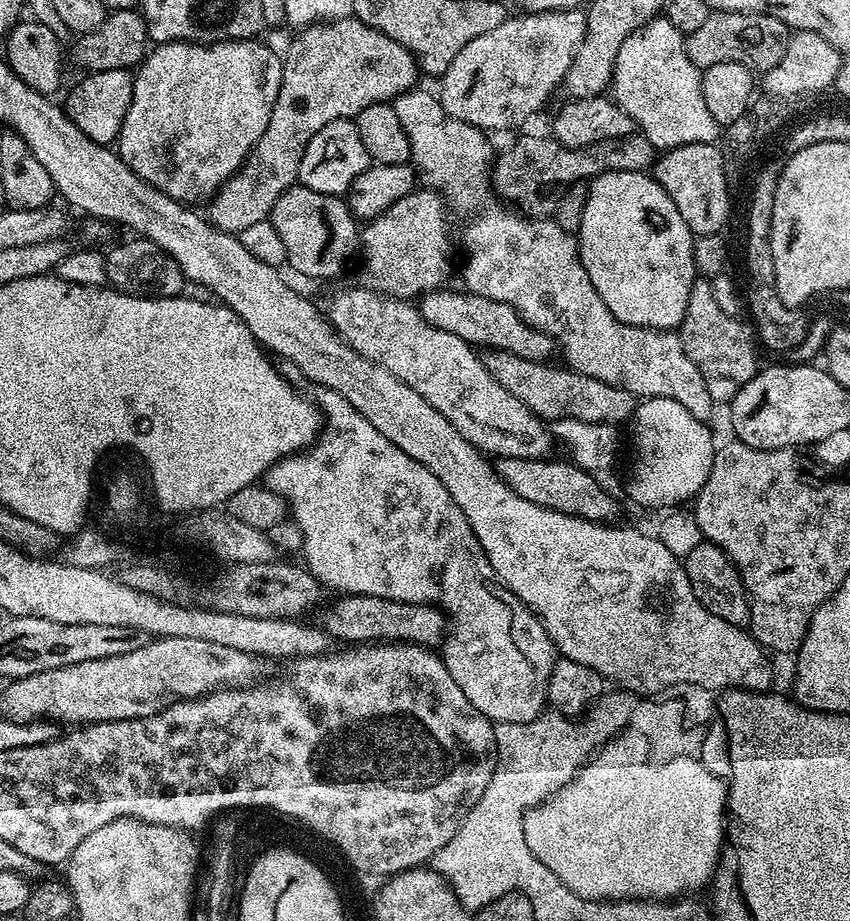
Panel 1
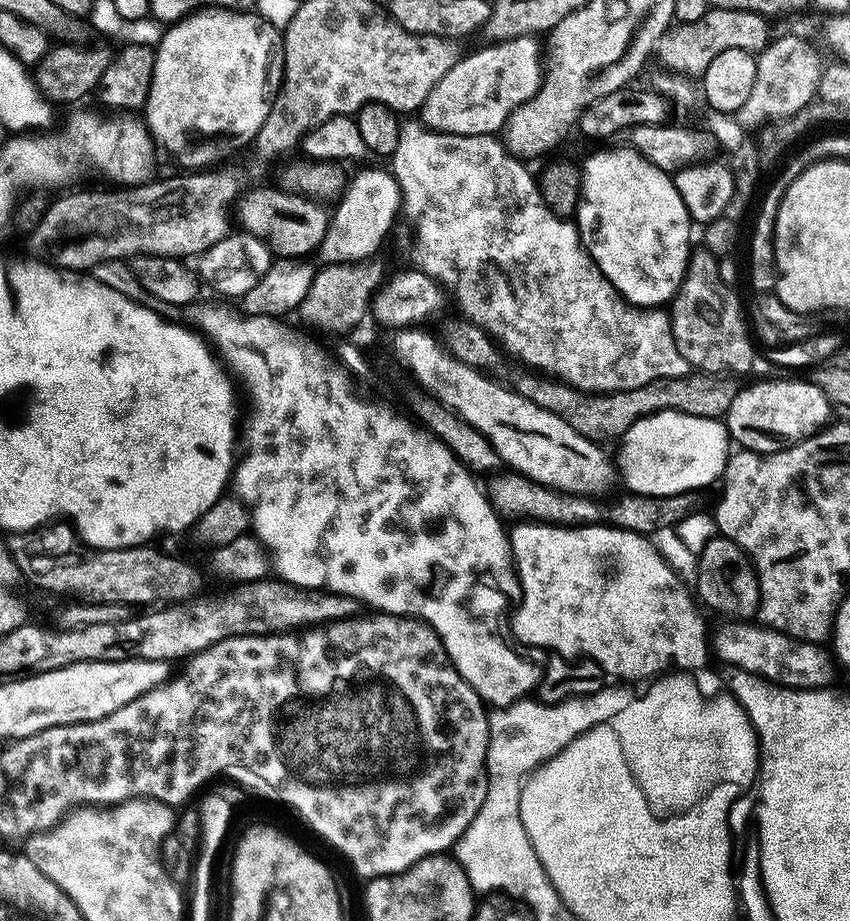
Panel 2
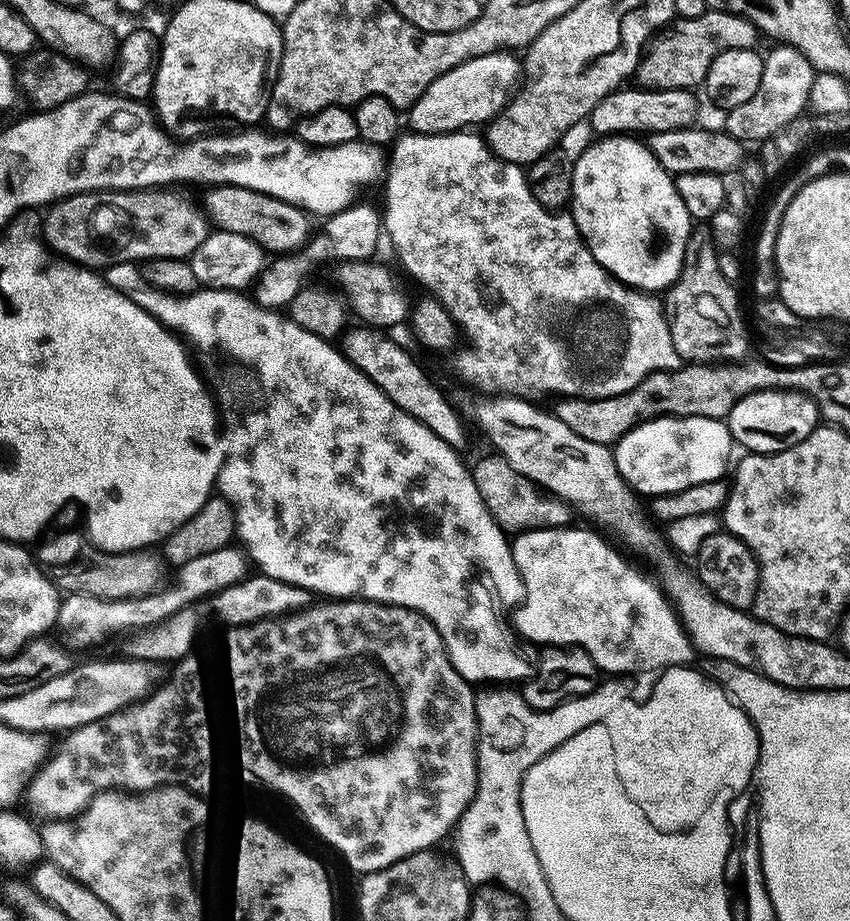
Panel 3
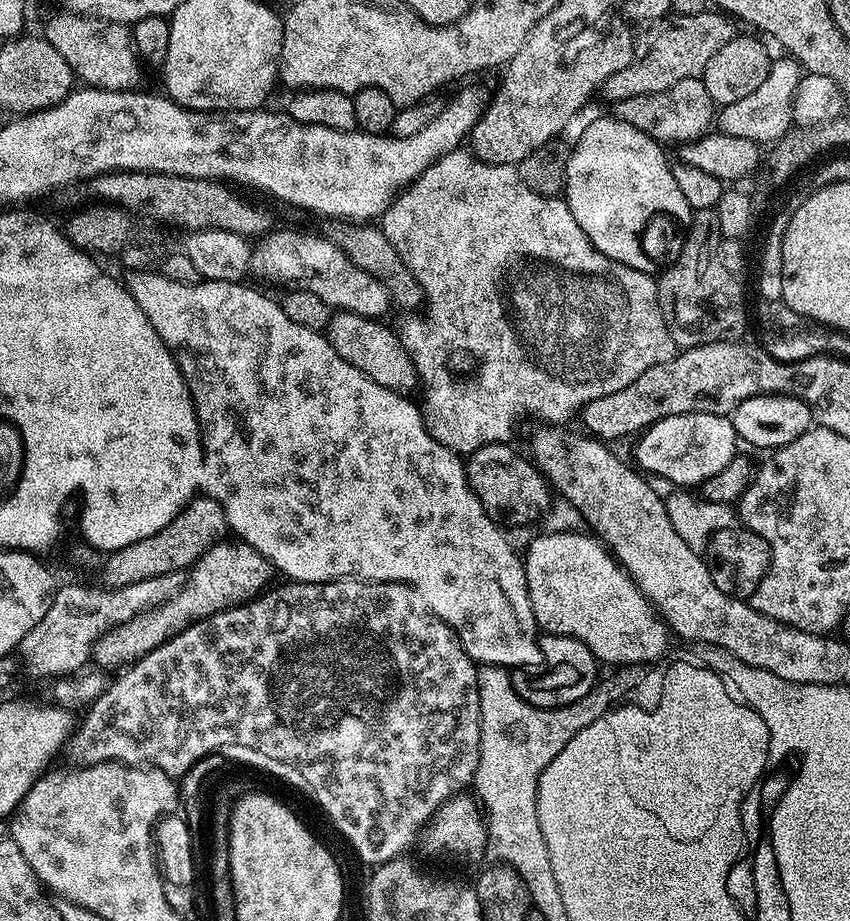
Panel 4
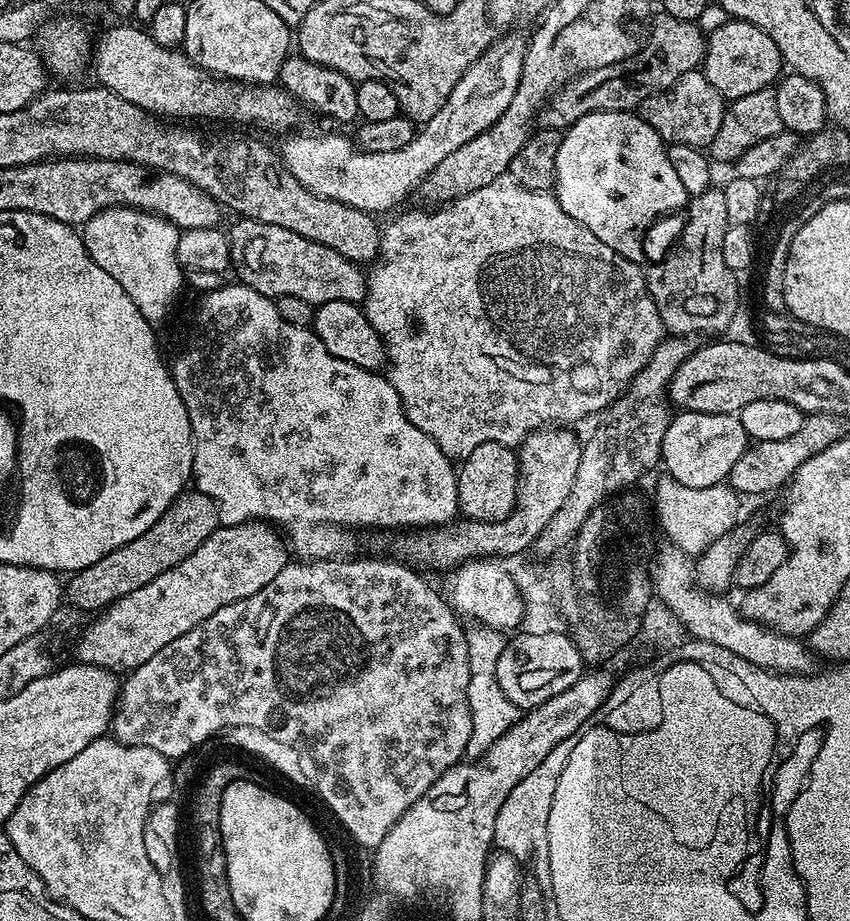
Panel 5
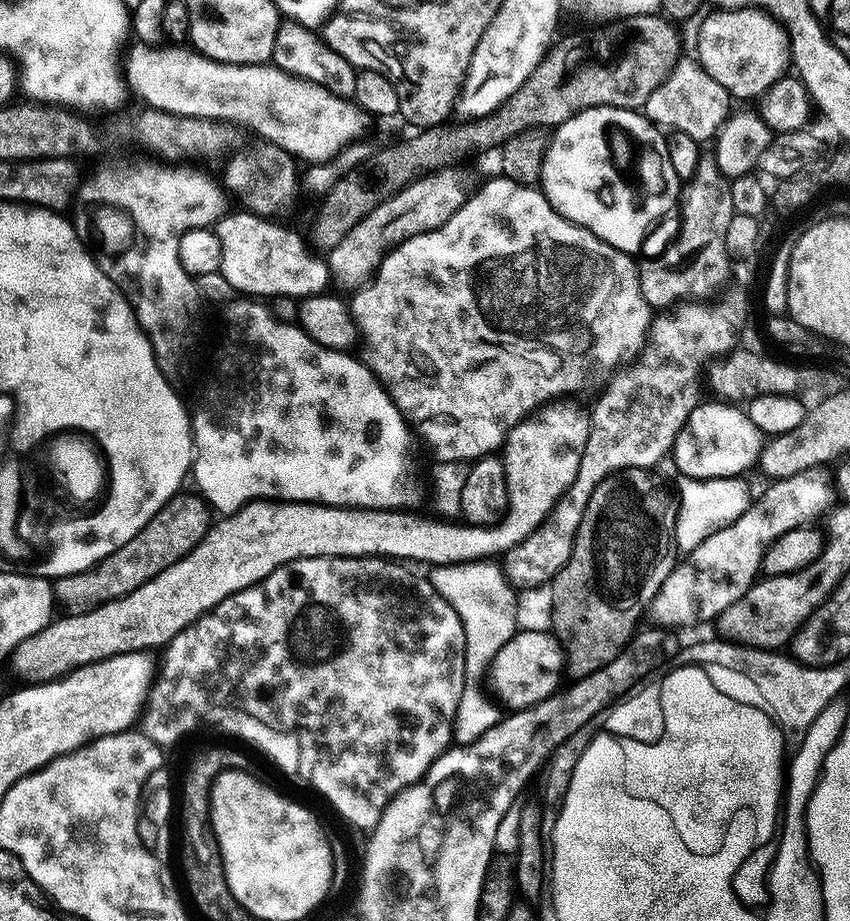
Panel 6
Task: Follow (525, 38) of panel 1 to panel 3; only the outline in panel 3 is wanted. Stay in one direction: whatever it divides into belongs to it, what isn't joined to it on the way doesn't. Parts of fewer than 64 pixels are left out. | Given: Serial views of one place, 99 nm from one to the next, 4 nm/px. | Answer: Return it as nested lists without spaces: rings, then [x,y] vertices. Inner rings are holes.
[[[508,50],[482,54],[434,78],[434,82],[426,86],[422,98],[418,98],[407,109],[407,127],[424,136],[437,136],[443,132],[459,132],[476,126],[472,124],[487,125],[504,109],[521,79],[521,61],[512,56],[515,55]]]

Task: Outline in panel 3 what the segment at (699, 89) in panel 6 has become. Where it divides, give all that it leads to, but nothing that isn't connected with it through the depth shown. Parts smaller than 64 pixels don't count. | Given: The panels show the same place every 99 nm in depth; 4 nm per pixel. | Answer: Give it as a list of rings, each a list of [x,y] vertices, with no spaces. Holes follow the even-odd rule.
[[[628,87],[615,89],[606,98],[602,98],[591,112],[588,124],[597,131],[597,135],[665,133],[666,130],[693,127],[697,123],[698,102],[693,91],[684,88]]]

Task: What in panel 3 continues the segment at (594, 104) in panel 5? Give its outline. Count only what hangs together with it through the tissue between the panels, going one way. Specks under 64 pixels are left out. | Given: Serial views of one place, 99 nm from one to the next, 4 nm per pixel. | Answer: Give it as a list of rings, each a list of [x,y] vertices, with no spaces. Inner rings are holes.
[[[709,10],[698,18],[676,18],[653,35],[636,67],[634,80],[641,89],[684,88],[696,90],[703,85],[710,70],[710,62],[726,50],[756,48],[758,29],[745,18],[733,12]]]

